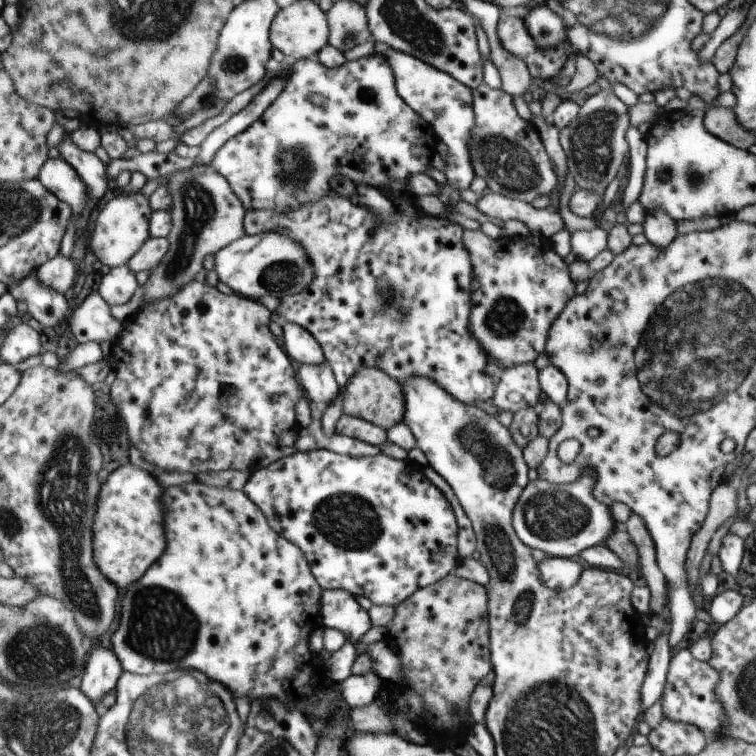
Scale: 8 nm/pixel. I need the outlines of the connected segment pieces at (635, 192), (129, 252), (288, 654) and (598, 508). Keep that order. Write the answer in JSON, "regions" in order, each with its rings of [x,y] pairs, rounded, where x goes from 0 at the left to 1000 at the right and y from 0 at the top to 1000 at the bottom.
{"regions":[[[[833,165],[828,175],[828,185],[833,204],[831,209],[831,242],[825,250],[824,266],[819,274],[821,287],[828,275],[845,263],[851,247],[856,206],[853,179],[844,169]]],[[[157,253],[157,257],[140,267],[131,279],[124,304],[115,319],[116,331],[126,343],[147,356],[167,351],[196,317],[196,291],[201,283],[198,267],[187,254]]],[[[266,636],[246,638],[243,643],[225,643],[220,646],[220,709],[225,709],[225,725],[220,725],[220,735],[212,735],[185,767],[167,776],[161,790],[160,824],[156,833],[148,839],[148,860],[156,869],[164,888],[179,893],[220,892],[228,886],[262,886],[270,889],[278,899],[299,910],[304,910],[307,921],[312,926],[315,921],[325,921],[333,926],[365,926],[370,930],[392,934],[397,943],[407,950],[417,971],[429,968],[431,952],[437,952],[437,939],[442,937],[442,926],[451,921],[451,911],[444,903],[434,902],[433,880],[429,873],[407,856],[410,836],[415,833],[415,825],[426,825],[423,820],[423,794],[427,778],[415,765],[410,747],[402,731],[382,714],[370,709],[361,698],[357,698],[352,683],[347,675],[336,667],[321,649],[307,646],[283,646]]],[[[772,619],[765,635],[746,643],[714,632],[700,636],[679,675],[677,693],[685,712],[702,726],[717,728],[725,737],[757,738],[770,728],[799,721],[812,704],[813,688],[807,671],[791,664],[783,653],[788,635],[786,619]]]]}

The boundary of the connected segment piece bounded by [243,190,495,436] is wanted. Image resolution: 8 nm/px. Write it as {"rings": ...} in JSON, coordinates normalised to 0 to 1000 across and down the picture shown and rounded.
{"rings":[[[442,251],[439,254],[434,254],[426,265],[418,265],[415,270],[399,270],[394,278],[384,278],[381,283],[368,283],[368,280],[362,280],[362,278],[327,278],[324,279],[325,286],[323,286],[321,296],[323,296],[323,304],[325,311],[339,311],[339,310],[347,310],[347,307],[368,307],[368,310],[378,310],[381,315],[386,315],[386,317],[392,317],[399,328],[402,328],[402,333],[405,333],[405,339],[407,339],[407,344],[410,344],[410,349],[413,349],[413,354],[415,354],[415,370],[413,370],[413,376],[402,386],[397,386],[397,389],[389,389],[386,390],[376,390],[373,394],[369,394],[370,405],[368,405],[368,410],[365,413],[373,419],[378,421],[381,426],[389,426],[389,429],[394,429],[394,431],[399,431],[399,434],[405,434],[415,447],[421,451],[421,455],[427,460],[427,467],[430,471],[430,479],[437,481],[439,487],[439,492],[442,493],[442,497],[444,500],[444,505],[448,511],[448,519],[450,521],[446,521],[439,529],[437,537],[431,540],[431,545],[429,545],[426,550],[426,569],[429,569],[429,574],[431,577],[439,577],[439,574],[443,573],[444,566],[444,558],[447,558],[447,553],[450,550],[455,549],[455,545],[452,545],[452,524],[455,524],[455,513],[458,513],[458,508],[460,508],[460,503],[471,495],[471,492],[478,491],[479,487],[501,487],[503,489],[508,491],[513,497],[517,497],[519,500],[524,501],[530,509],[532,505],[537,505],[537,503],[542,503],[542,497],[548,500],[548,497],[563,497],[566,503],[574,503],[579,511],[585,511],[590,519],[595,519],[595,524],[601,524],[603,529],[608,529],[614,532],[614,534],[622,534],[627,536],[627,532],[643,532],[649,530],[649,524],[653,524],[653,503],[651,503],[651,499],[647,499],[643,495],[643,481],[646,479],[643,466],[640,466],[640,460],[638,460],[636,455],[632,455],[632,450],[627,450],[627,444],[622,442],[622,435],[619,434],[620,423],[622,423],[622,376],[624,376],[624,349],[622,349],[622,336],[616,333],[616,324],[612,319],[612,307],[615,306],[611,299],[606,298],[601,292],[595,292],[591,288],[581,288],[578,286],[570,286],[570,284],[562,284],[558,280],[556,280],[554,287],[550,288],[550,286],[537,286],[537,283],[526,282],[524,286],[519,286],[519,288],[513,288],[513,291],[503,291],[500,286],[495,286],[484,272],[476,272],[476,269],[467,270],[462,262],[458,259],[454,259],[452,257],[444,255]]]}

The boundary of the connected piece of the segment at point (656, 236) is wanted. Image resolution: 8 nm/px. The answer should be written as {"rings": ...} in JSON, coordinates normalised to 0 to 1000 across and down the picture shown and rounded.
{"rings":[[[872,275],[853,280],[849,299],[857,320],[870,328],[884,328],[896,312],[894,295]]]}

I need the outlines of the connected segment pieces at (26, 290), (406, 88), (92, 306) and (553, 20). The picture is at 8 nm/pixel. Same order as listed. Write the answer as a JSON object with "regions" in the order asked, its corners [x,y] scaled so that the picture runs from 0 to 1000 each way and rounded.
{"regions":[[[[45,360],[42,365],[36,365],[34,370],[19,373],[11,380],[11,385],[24,394],[24,399],[34,402],[37,419],[50,423],[57,433],[66,434],[85,421],[90,402],[81,386],[61,381],[48,362],[49,360]]],[[[504,60],[504,62],[499,61],[499,69],[508,71],[511,82],[519,87],[526,124],[548,148],[552,148],[566,164],[571,164],[581,185],[590,190],[593,204],[587,209],[590,222],[586,228],[594,243],[593,251],[610,253],[623,249],[630,233],[619,198],[622,172],[630,164],[627,146],[624,146],[626,118],[614,114],[611,108],[606,108],[590,95],[530,66]]],[[[120,388],[108,402],[95,410],[90,425],[93,443],[98,444],[104,455],[119,451],[151,451],[159,446],[161,439],[161,426],[153,423],[146,414],[147,405],[132,392],[132,388]]],[[[722,7],[709,8],[697,15],[692,22],[693,32],[698,37],[698,45],[706,50],[712,63],[733,63],[741,56],[751,54],[749,32],[738,19],[733,19]]]]}

